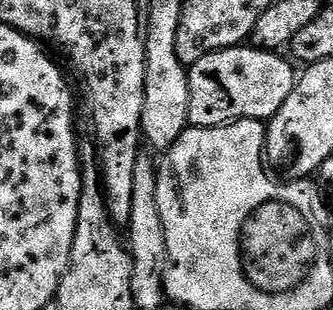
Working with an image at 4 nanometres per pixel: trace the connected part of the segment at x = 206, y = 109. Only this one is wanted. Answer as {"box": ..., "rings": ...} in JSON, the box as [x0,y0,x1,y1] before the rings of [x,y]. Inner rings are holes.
{"box":[188,44,298,127],"rings":[[[251,44],[232,46],[229,50],[202,56],[202,60],[188,70],[189,127],[226,126],[230,122],[239,122],[241,118],[273,118],[278,108],[286,104],[286,96],[290,96],[298,77],[297,71],[292,71],[293,63],[287,57],[280,57],[284,56]]]}

